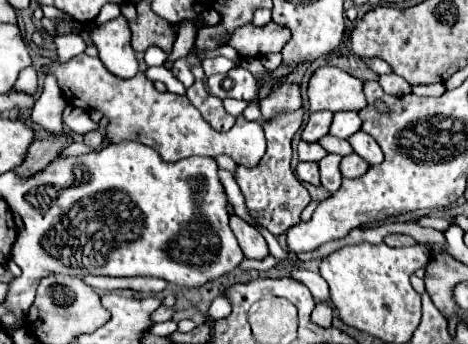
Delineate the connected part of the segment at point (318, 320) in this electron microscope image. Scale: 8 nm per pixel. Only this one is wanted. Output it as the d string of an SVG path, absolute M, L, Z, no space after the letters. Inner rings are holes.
M319 302L311 314L311 320L317 324L317 326L323 326L323 328L329 328L331 326L331 320L333 320L333 308L331 304L327 302Z

